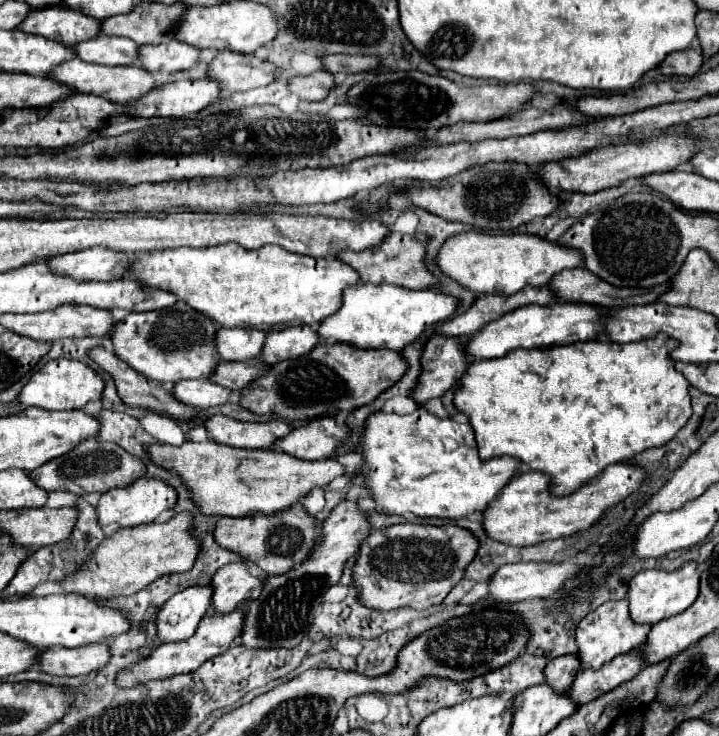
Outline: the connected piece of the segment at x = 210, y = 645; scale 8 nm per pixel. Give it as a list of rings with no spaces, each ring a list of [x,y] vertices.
[[[244,608],[234,610],[234,614],[212,614],[212,616],[208,614],[208,616],[204,616],[200,626],[198,626],[198,630],[196,630],[196,634],[192,638],[158,646],[148,658],[144,658],[138,664],[122,670],[118,674],[118,678],[116,678],[118,684],[128,688],[128,686],[134,686],[134,684],[146,682],[146,680],[160,680],[160,678],[166,678],[166,676],[194,672],[206,660],[226,652],[232,646],[232,642],[236,642],[242,636],[242,622],[244,622],[244,618],[246,618],[246,610]]]

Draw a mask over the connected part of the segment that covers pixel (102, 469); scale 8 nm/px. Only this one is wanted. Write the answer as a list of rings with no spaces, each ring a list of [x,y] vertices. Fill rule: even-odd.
[[[92,438],[92,440],[82,442],[80,446],[76,446],[68,454],[46,462],[38,470],[32,470],[30,478],[36,482],[36,486],[44,488],[46,492],[64,490],[64,492],[72,492],[72,494],[82,496],[82,494],[90,494],[90,492],[104,494],[112,488],[130,486],[130,482],[142,478],[144,474],[146,474],[146,466],[140,458],[122,450],[122,446],[118,446],[114,442],[102,442],[102,440]]]

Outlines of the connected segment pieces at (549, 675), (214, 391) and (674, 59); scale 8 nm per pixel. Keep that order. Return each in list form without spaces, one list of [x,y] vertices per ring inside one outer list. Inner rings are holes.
[[[560,656],[550,660],[550,664],[546,664],[544,678],[546,678],[546,684],[560,694],[570,688],[574,674],[578,670],[580,670],[580,660],[576,656]]]
[[[210,380],[178,382],[178,386],[174,386],[172,392],[184,404],[190,404],[190,406],[196,406],[202,410],[222,406],[230,398],[230,390],[226,390],[224,386],[218,386],[216,382],[210,382]]]
[[[694,44],[688,50],[668,54],[656,68],[656,72],[662,76],[694,76],[700,70],[700,66],[702,66],[700,46]]]

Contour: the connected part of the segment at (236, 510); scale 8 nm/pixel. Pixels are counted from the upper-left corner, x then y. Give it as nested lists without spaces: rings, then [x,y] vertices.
[[[186,442],[182,446],[148,446],[150,458],[162,466],[172,468],[194,494],[204,514],[212,516],[248,516],[252,512],[278,514],[300,502],[314,488],[328,486],[336,476],[344,476],[344,466],[336,460],[306,462],[278,450],[244,450],[220,446],[218,442]]]

